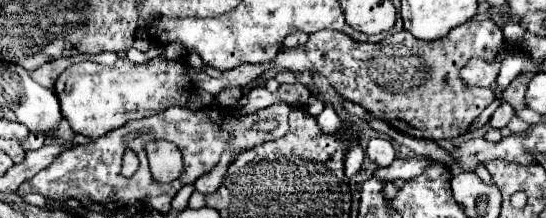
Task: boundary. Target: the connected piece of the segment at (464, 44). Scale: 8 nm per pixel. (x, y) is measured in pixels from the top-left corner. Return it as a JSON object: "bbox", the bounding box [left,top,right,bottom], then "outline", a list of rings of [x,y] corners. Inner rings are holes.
{"bbox":[189,20,503,140],"outline":[[[493,20],[465,22],[453,28],[445,38],[433,42],[417,40],[407,30],[391,34],[379,44],[357,42],[347,34],[333,30],[319,30],[311,34],[303,46],[283,48],[281,54],[269,62],[241,64],[229,72],[223,72],[219,78],[211,78],[203,70],[189,66],[189,76],[199,88],[217,96],[223,88],[243,88],[275,68],[285,68],[291,72],[313,70],[323,74],[335,92],[345,100],[363,106],[369,114],[385,120],[395,130],[413,138],[451,140],[465,134],[471,122],[495,100],[495,94],[489,88],[467,86],[459,70],[473,56],[493,62],[501,44],[503,32]]]}

